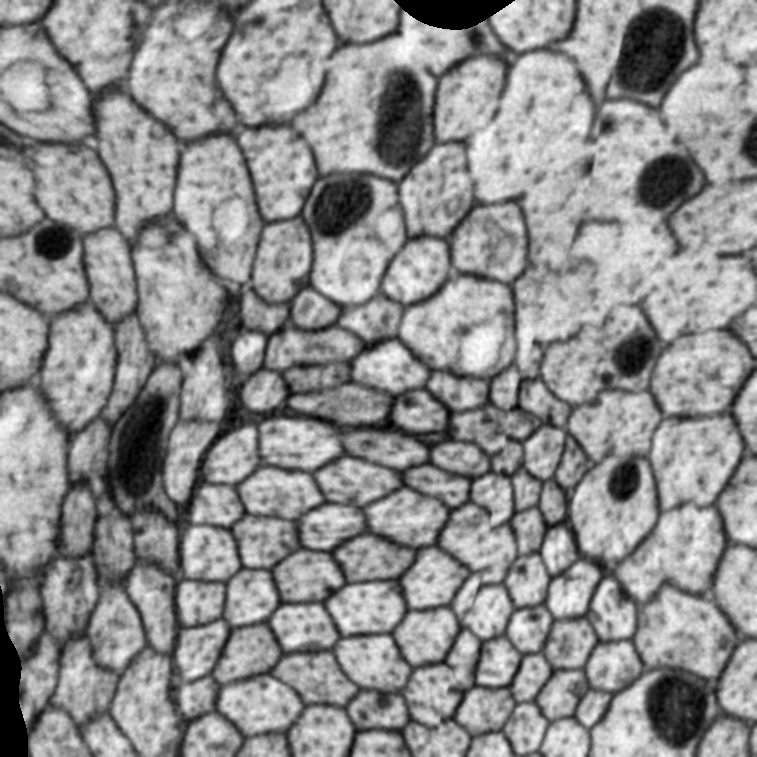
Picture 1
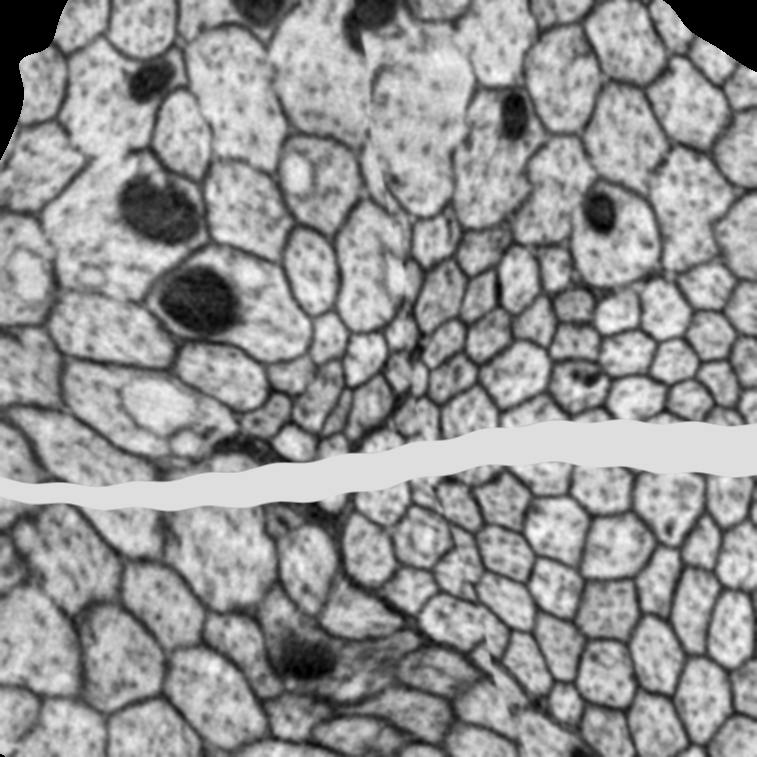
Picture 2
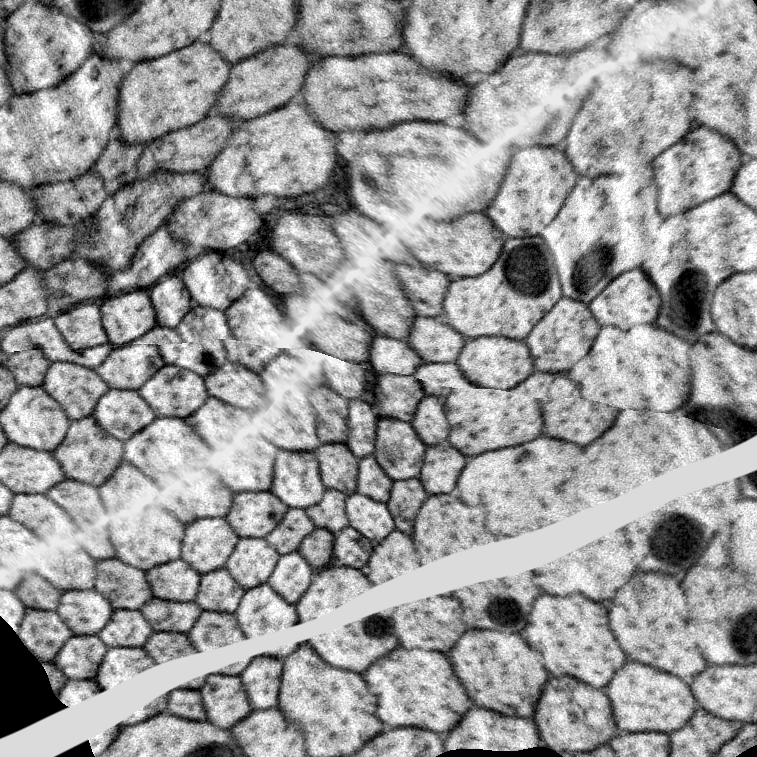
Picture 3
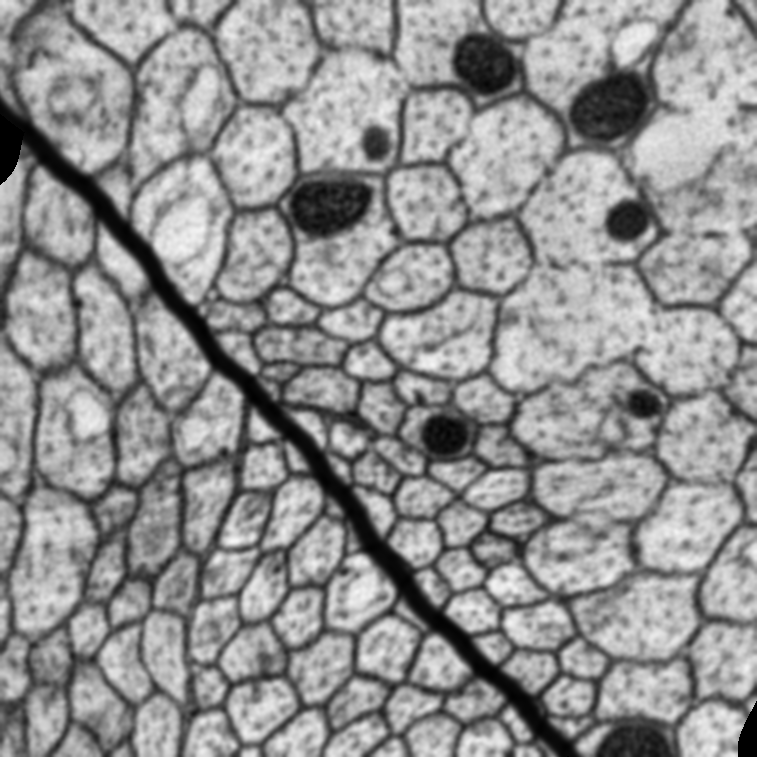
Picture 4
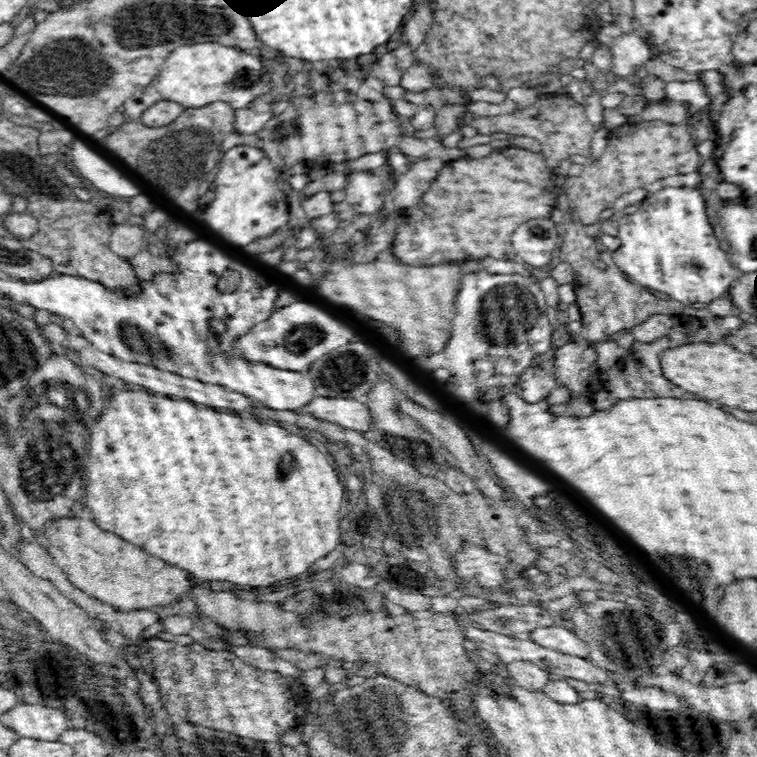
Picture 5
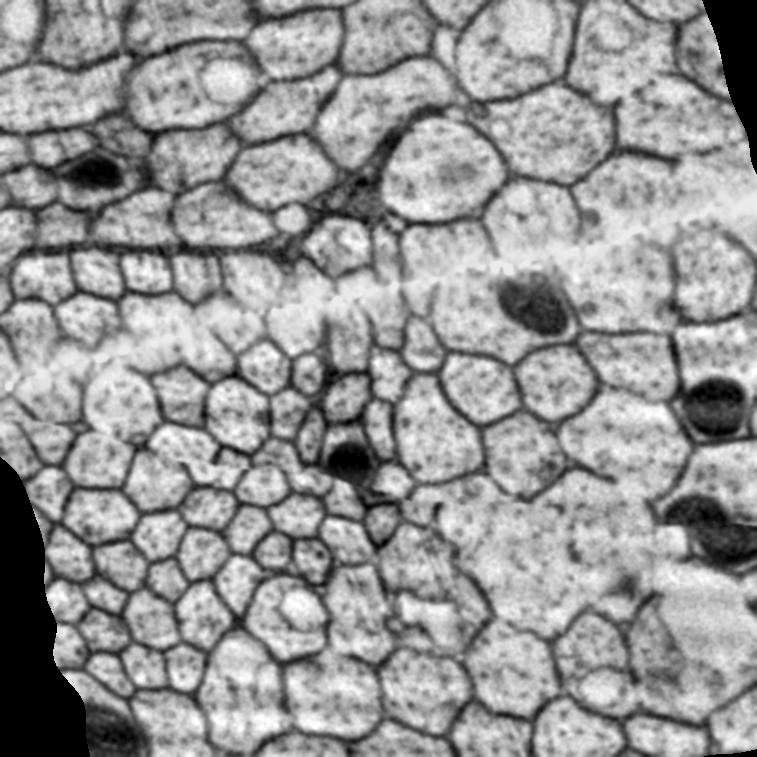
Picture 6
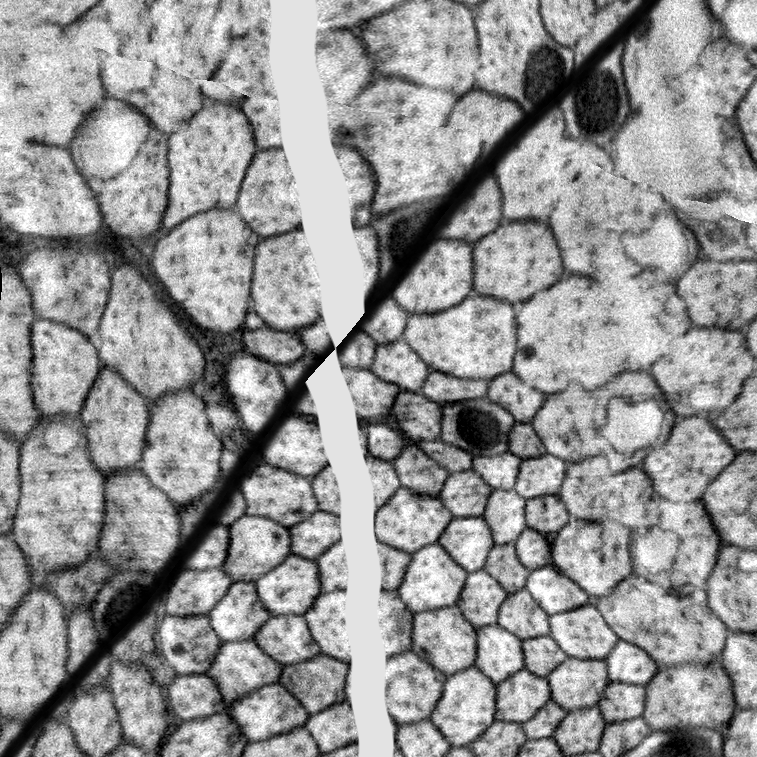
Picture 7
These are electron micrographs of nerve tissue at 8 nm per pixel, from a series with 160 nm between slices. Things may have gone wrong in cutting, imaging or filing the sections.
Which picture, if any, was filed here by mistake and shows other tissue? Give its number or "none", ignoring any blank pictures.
5

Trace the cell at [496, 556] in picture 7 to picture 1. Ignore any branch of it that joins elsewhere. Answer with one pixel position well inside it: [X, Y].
[533, 532]

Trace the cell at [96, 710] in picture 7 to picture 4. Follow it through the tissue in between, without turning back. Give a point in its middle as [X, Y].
[120, 658]

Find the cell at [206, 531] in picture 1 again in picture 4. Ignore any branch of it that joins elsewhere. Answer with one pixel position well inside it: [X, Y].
[246, 524]

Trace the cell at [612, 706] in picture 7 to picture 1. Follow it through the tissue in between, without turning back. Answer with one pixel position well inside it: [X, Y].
[613, 667]

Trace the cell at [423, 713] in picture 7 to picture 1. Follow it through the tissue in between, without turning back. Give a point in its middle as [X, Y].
[374, 662]

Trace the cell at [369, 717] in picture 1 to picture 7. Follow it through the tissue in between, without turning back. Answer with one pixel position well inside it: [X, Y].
[336, 727]

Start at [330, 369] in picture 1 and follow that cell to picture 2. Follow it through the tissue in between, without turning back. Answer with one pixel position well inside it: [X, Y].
[336, 420]

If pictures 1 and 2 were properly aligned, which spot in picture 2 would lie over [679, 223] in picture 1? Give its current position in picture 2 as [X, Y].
[422, 3]

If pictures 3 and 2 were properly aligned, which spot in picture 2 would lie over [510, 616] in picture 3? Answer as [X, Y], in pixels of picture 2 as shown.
[517, 109]

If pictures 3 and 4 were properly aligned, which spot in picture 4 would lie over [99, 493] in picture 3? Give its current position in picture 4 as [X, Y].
[364, 666]

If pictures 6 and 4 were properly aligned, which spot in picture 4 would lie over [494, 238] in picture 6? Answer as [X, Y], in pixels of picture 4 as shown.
[252, 203]

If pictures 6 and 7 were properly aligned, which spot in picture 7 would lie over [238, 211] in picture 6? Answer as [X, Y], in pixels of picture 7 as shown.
[212, 474]

